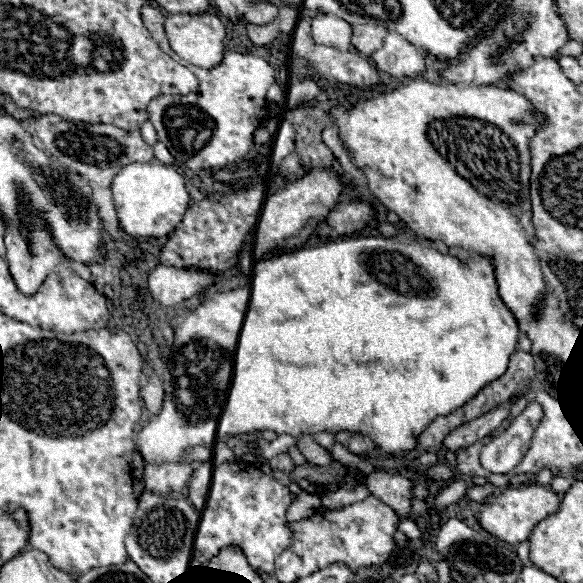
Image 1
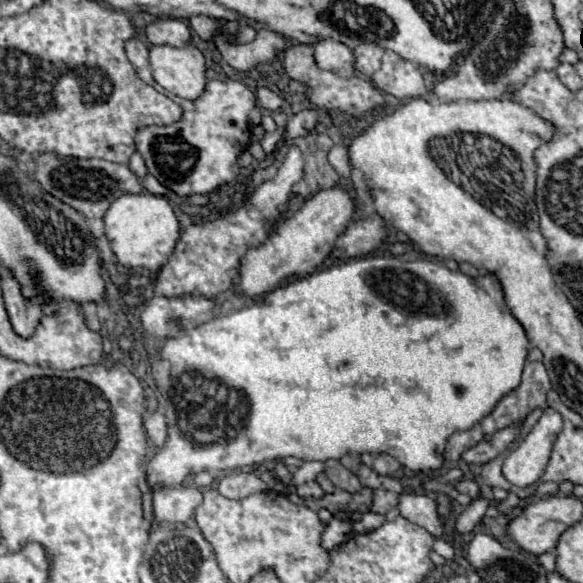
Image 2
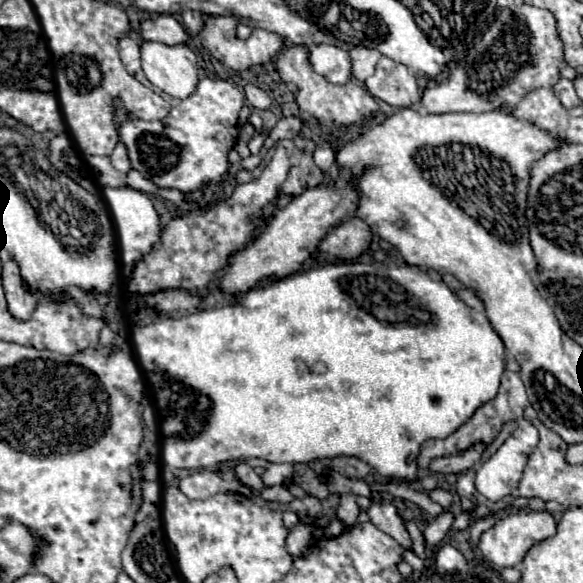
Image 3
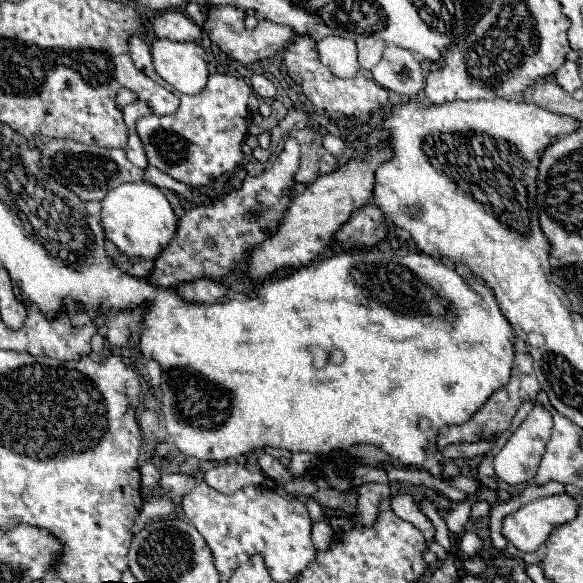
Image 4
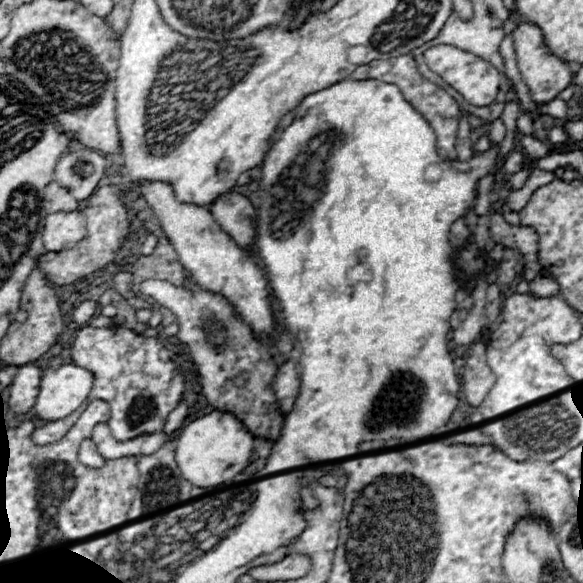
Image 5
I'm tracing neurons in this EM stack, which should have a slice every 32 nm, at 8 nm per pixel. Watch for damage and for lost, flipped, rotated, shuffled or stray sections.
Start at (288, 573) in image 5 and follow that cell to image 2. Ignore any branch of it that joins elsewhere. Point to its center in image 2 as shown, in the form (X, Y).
(25, 315)

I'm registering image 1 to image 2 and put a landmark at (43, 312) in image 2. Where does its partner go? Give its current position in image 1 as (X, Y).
(46, 275)

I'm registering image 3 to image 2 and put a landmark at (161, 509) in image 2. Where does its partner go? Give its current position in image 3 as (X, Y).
(151, 496)

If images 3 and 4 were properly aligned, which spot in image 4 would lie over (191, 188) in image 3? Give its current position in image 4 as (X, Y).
(203, 181)

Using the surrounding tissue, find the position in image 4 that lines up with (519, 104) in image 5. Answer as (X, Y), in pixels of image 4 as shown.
(498, 504)

